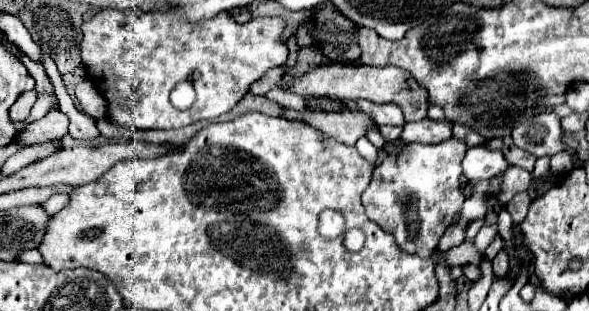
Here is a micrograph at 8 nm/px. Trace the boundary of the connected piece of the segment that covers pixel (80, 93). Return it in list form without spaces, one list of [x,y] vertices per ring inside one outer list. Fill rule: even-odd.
[[[85,78],[83,82],[79,82],[75,86],[75,96],[77,96],[77,106],[93,116],[93,118],[105,118],[105,110],[107,110],[107,102],[103,100],[103,96],[99,96],[99,92],[95,92],[93,84],[89,82],[89,78]]]

